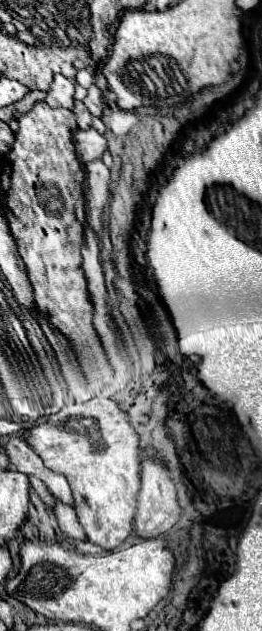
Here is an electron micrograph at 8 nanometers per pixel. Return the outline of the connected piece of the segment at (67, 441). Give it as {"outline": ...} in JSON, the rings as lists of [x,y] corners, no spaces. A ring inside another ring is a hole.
{"outline":[[[94,397],[86,403],[66,405],[44,425],[32,429],[28,445],[42,457],[48,469],[62,473],[70,481],[74,507],[88,541],[104,549],[116,549],[130,537],[140,489],[140,439],[116,401]],[[64,419],[68,419],[70,427],[62,425]]]}

